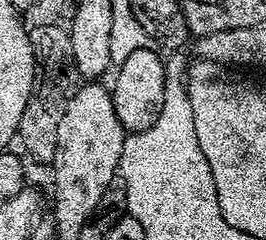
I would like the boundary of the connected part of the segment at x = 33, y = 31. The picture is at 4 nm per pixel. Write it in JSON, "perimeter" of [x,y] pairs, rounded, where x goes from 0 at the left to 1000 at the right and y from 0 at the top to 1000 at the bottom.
{"perimeter":[[[165,92],[154,108],[120,108],[105,129],[105,163],[135,238],[143,338],[120,363],[120,396],[98,433],[98,467],[83,467],[71,554],[105,621],[117,671],[188,683],[203,667],[203,633],[218,617],[218,513],[233,500],[233,467],[248,467],[256,425],[293,358],[286,254],[278,250],[278,183],[267,138],[195,92]]]}

